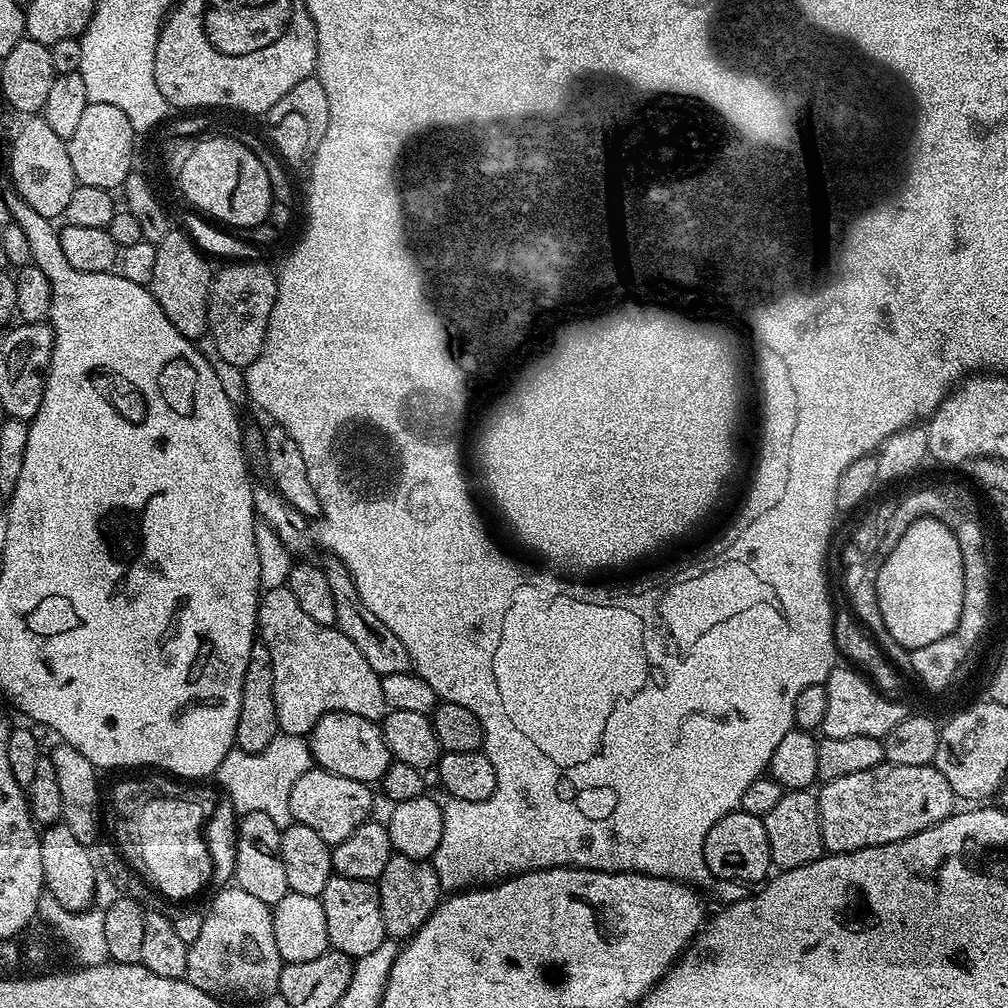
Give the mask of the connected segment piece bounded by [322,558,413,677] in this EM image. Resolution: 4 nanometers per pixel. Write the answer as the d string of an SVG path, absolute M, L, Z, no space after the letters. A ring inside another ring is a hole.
M328 558L328 561L323 561L322 567L326 582L330 582L330 590L334 593L335 627L339 628L342 634L346 634L346 638L350 638L354 646L358 646L362 658L370 662L370 670L374 670L380 677L413 671L412 659L406 646L402 646L398 637L366 607L366 602L362 602L362 594L358 594L358 586L354 586L354 578L342 561Z

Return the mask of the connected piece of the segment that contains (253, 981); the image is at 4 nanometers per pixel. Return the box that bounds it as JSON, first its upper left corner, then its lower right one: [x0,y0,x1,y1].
[185,886,284,1000]

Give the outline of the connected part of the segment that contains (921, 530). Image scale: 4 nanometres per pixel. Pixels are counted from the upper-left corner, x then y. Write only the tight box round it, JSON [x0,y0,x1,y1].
[876,516,964,650]

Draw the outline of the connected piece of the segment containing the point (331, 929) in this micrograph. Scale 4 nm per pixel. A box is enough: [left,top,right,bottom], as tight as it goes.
[319,874,386,958]

